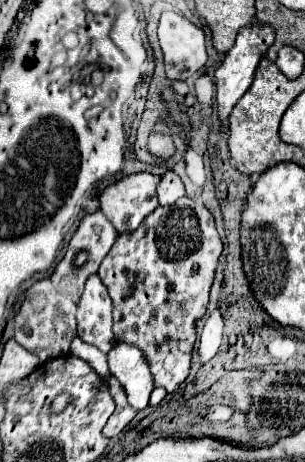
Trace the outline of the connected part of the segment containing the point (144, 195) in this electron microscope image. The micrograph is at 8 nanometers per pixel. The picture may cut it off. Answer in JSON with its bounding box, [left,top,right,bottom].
[100,173,158,233]

